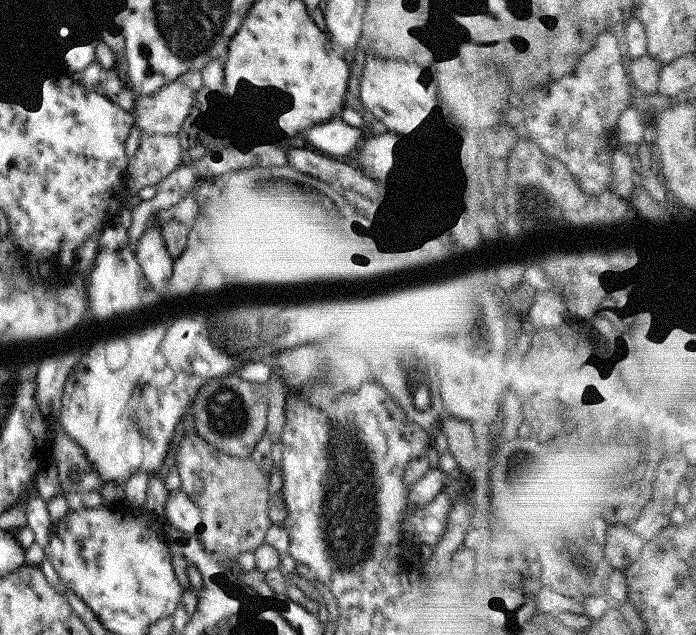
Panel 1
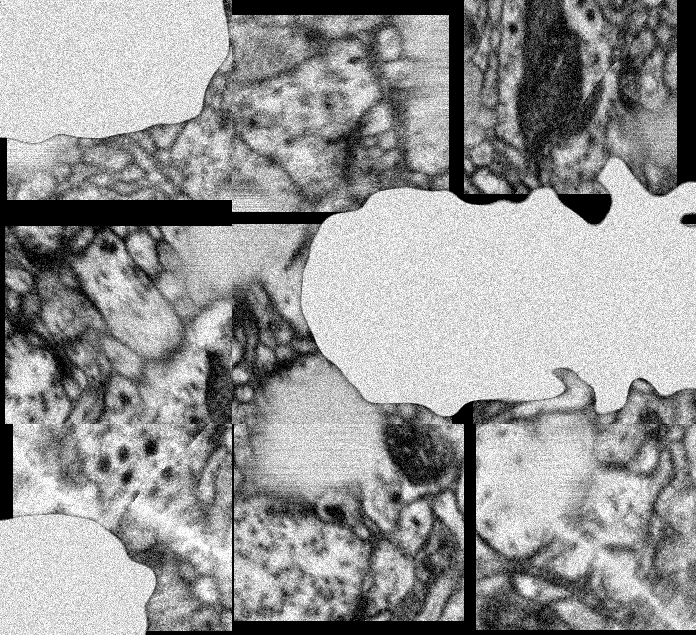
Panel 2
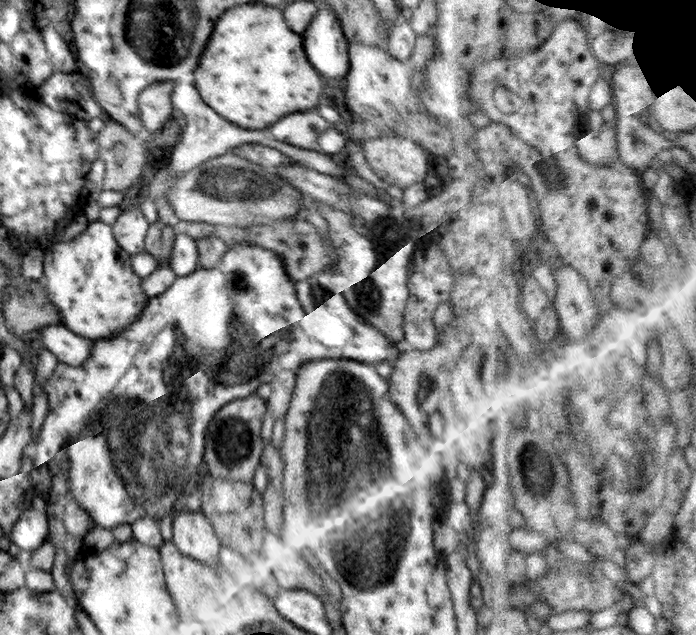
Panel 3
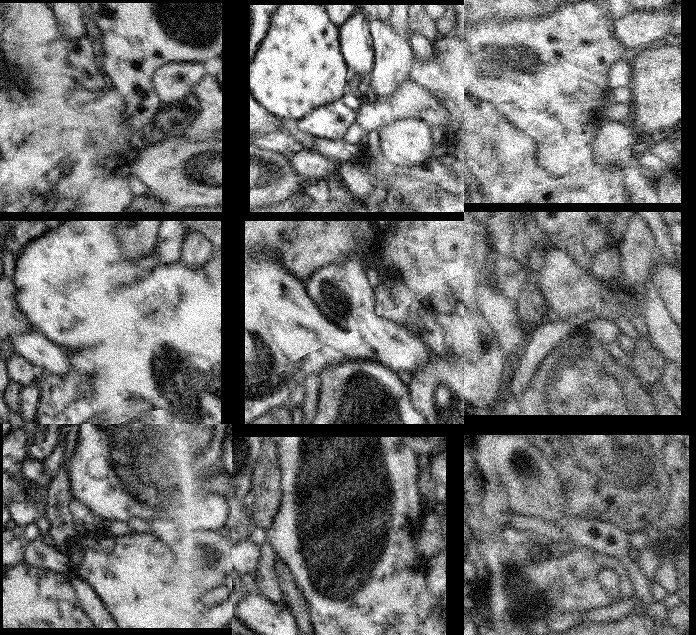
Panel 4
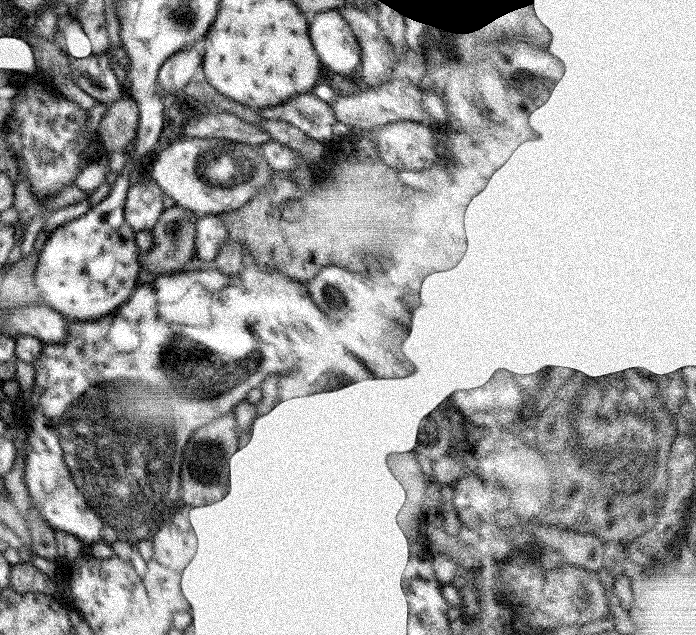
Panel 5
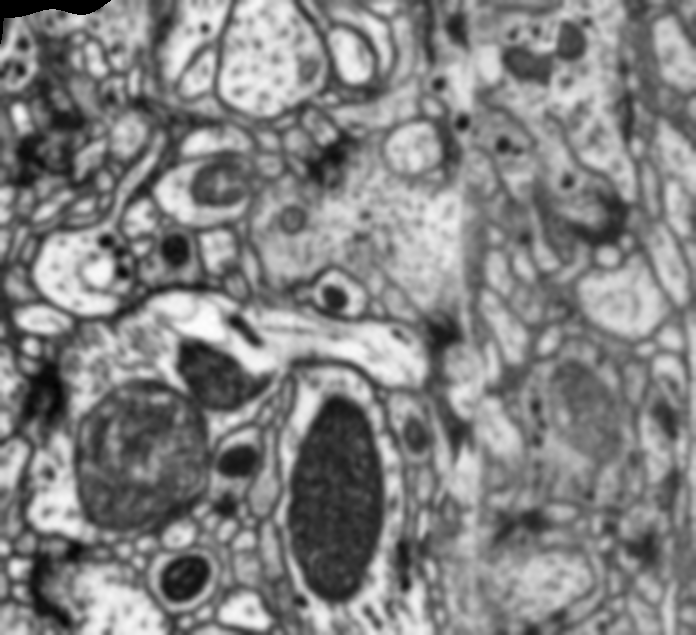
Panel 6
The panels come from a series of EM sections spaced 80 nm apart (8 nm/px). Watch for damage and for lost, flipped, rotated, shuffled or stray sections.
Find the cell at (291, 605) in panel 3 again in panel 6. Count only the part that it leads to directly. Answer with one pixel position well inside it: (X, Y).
(244, 609)

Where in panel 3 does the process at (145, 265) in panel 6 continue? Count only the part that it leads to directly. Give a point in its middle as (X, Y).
(160, 242)

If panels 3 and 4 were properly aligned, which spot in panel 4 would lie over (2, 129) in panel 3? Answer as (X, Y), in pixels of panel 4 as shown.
(4, 116)

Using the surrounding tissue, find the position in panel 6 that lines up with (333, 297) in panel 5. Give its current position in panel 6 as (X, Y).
(334, 297)

